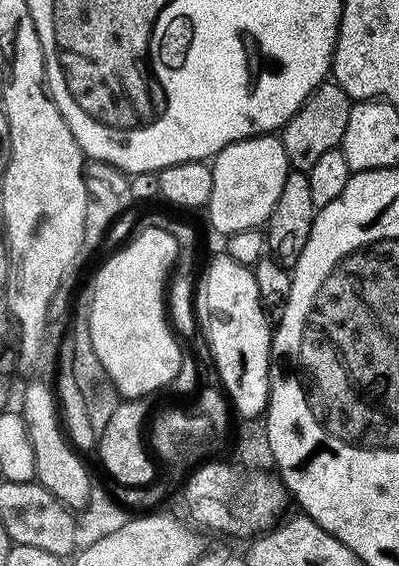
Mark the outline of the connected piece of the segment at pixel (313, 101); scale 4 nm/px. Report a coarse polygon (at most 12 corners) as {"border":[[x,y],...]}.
{"border":[[334,80],[281,131],[287,165],[309,171],[342,147],[352,103]]}

